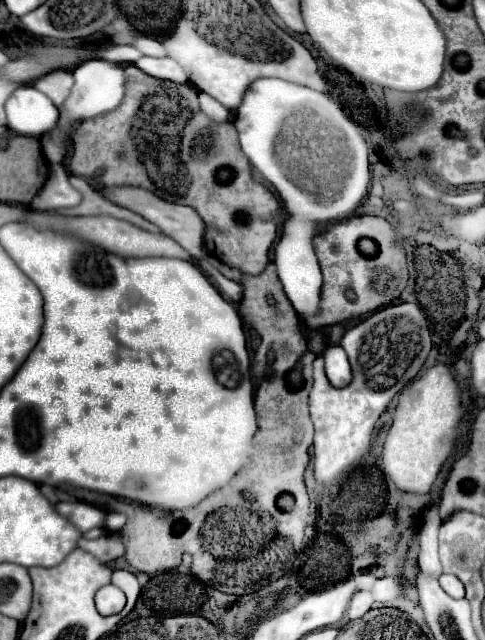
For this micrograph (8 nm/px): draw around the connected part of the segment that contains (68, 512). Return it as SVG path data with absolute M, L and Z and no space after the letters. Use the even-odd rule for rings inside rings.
M58 502L54 508L60 516L70 520L82 534L90 528L100 528L104 522L104 512L86 502Z

